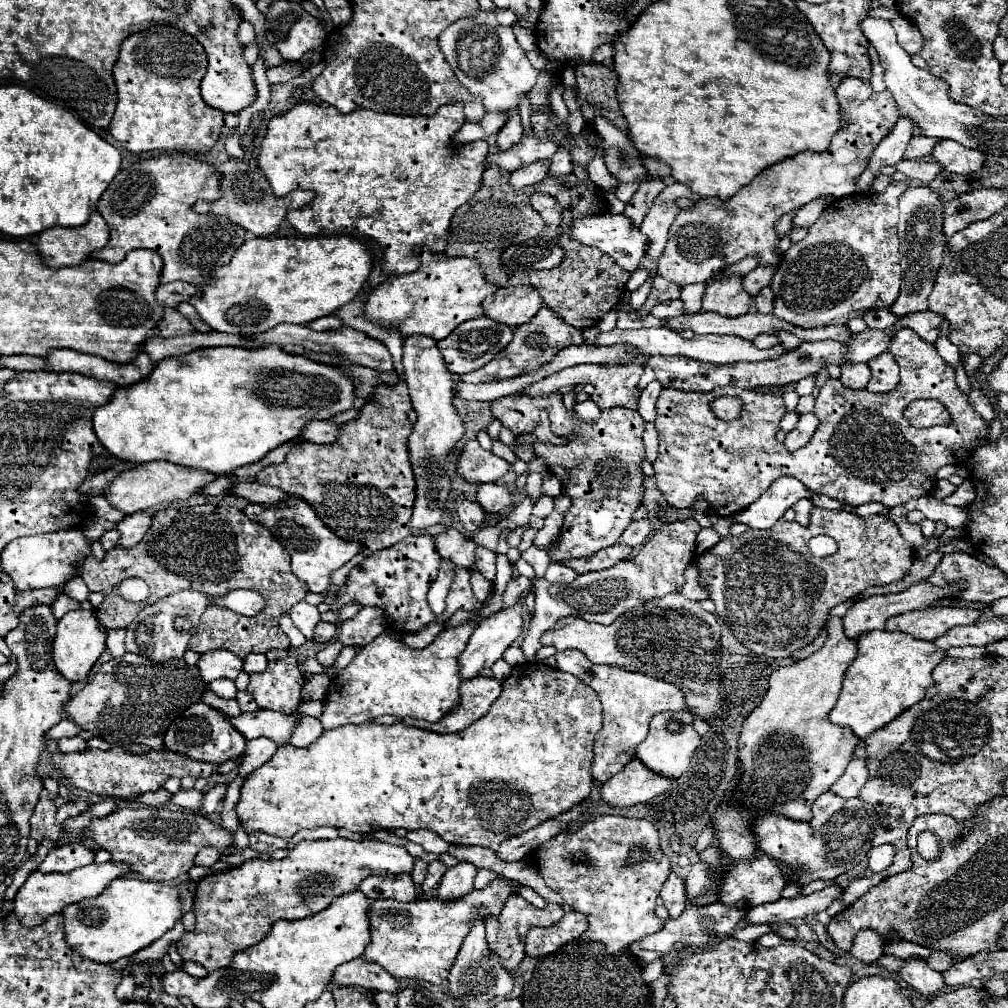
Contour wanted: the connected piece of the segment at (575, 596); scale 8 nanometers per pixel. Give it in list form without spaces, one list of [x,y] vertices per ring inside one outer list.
[[[695,519],[673,521],[671,533],[663,533],[661,529],[639,549],[639,553],[631,561],[619,561],[617,565],[605,571],[589,571],[579,575],[569,585],[549,583],[547,579],[533,579],[533,595],[535,595],[535,613],[529,623],[529,631],[521,643],[521,651],[527,661],[535,661],[537,651],[543,647],[541,635],[547,629],[553,629],[553,623],[567,615],[585,617],[595,623],[613,623],[627,609],[641,605],[645,599],[663,597],[673,591],[681,591],[683,587],[683,571],[695,557],[695,537],[699,533],[699,523]]]

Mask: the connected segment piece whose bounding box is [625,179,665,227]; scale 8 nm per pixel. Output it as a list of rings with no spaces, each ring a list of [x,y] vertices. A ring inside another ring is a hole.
[[[647,179],[645,183],[641,183],[641,187],[635,191],[635,195],[631,197],[631,201],[627,203],[625,215],[629,219],[633,219],[637,227],[641,225],[641,221],[643,221],[649,205],[653,205],[655,197],[663,191],[663,187],[665,187],[663,179]]]

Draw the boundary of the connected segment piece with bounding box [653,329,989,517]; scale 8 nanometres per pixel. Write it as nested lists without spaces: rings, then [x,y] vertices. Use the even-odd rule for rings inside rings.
[[[901,329],[901,333],[893,337],[889,353],[901,369],[899,387],[889,393],[889,397],[877,397],[875,393],[869,393],[865,389],[847,389],[841,385],[839,379],[829,379],[815,399],[819,427],[813,433],[811,441],[793,455],[783,455],[783,445],[776,439],[780,421],[787,412],[781,397],[733,387],[715,389],[713,393],[681,393],[677,389],[663,389],[657,401],[659,413],[655,421],[655,427],[659,431],[659,457],[653,467],[657,487],[663,493],[665,501],[675,509],[691,509],[693,503],[703,497],[713,513],[717,513],[719,517],[731,517],[733,513],[739,513],[741,509],[755,503],[769,489],[769,485],[783,475],[797,477],[811,493],[825,493],[841,503],[849,503],[855,507],[869,501],[879,501],[887,507],[895,507],[905,505],[909,499],[931,495],[937,481],[937,471],[949,463],[965,465],[975,445],[981,439],[989,437],[987,421],[983,421],[983,417],[975,413],[973,405],[967,401],[967,395],[957,387],[955,369],[939,357],[935,345],[923,341],[913,329]],[[723,395],[733,395],[743,401],[743,415],[739,419],[723,421],[715,417],[715,413],[711,411],[711,403]],[[915,399],[941,401],[941,405],[945,405],[945,409],[949,411],[953,423],[927,429],[909,425],[909,421],[903,417],[903,411]]]

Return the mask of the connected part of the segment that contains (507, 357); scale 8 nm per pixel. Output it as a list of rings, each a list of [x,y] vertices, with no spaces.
[[[543,305],[539,309],[539,313],[529,323],[523,323],[515,329],[513,341],[493,361],[489,361],[489,365],[485,365],[473,373],[461,375],[461,381],[465,381],[465,383],[487,383],[489,379],[509,379],[513,375],[513,371],[527,371],[527,363],[551,361],[557,351],[565,349],[567,345],[581,345],[581,343],[583,343],[581,331],[565,325],[565,321],[561,321],[551,309],[547,309]]]

